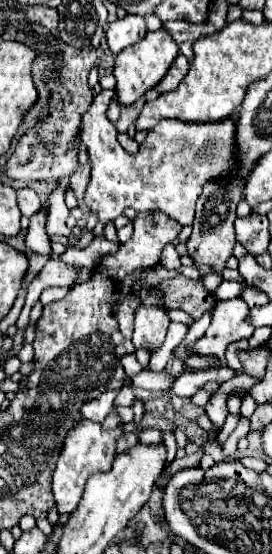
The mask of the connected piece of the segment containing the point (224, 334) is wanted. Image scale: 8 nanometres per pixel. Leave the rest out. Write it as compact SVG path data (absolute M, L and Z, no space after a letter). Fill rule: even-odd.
M218 300L208 332L190 350L184 350L182 346L178 346L174 354L180 360L186 360L190 354L194 356L212 354L220 359L221 366L227 366L226 348L232 342L250 338L254 334L254 326L248 322L248 314L250 314L248 304L220 304Z

